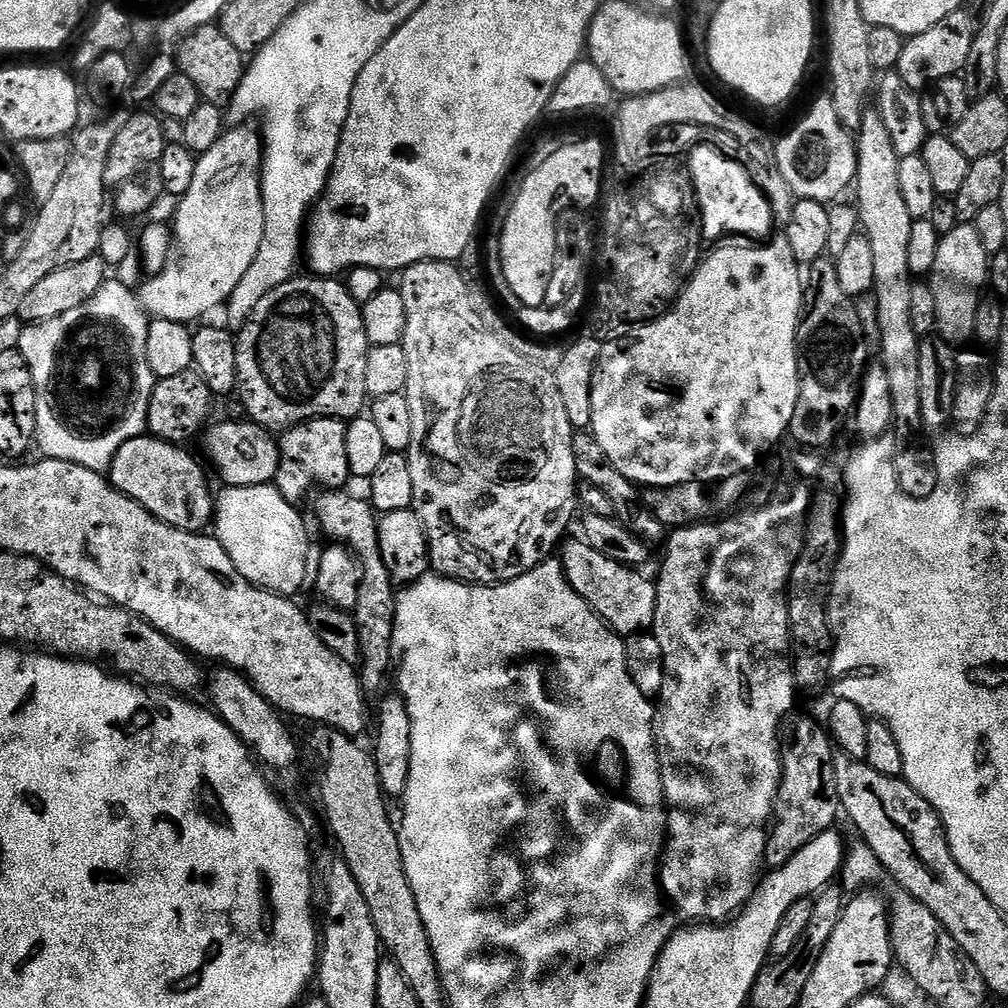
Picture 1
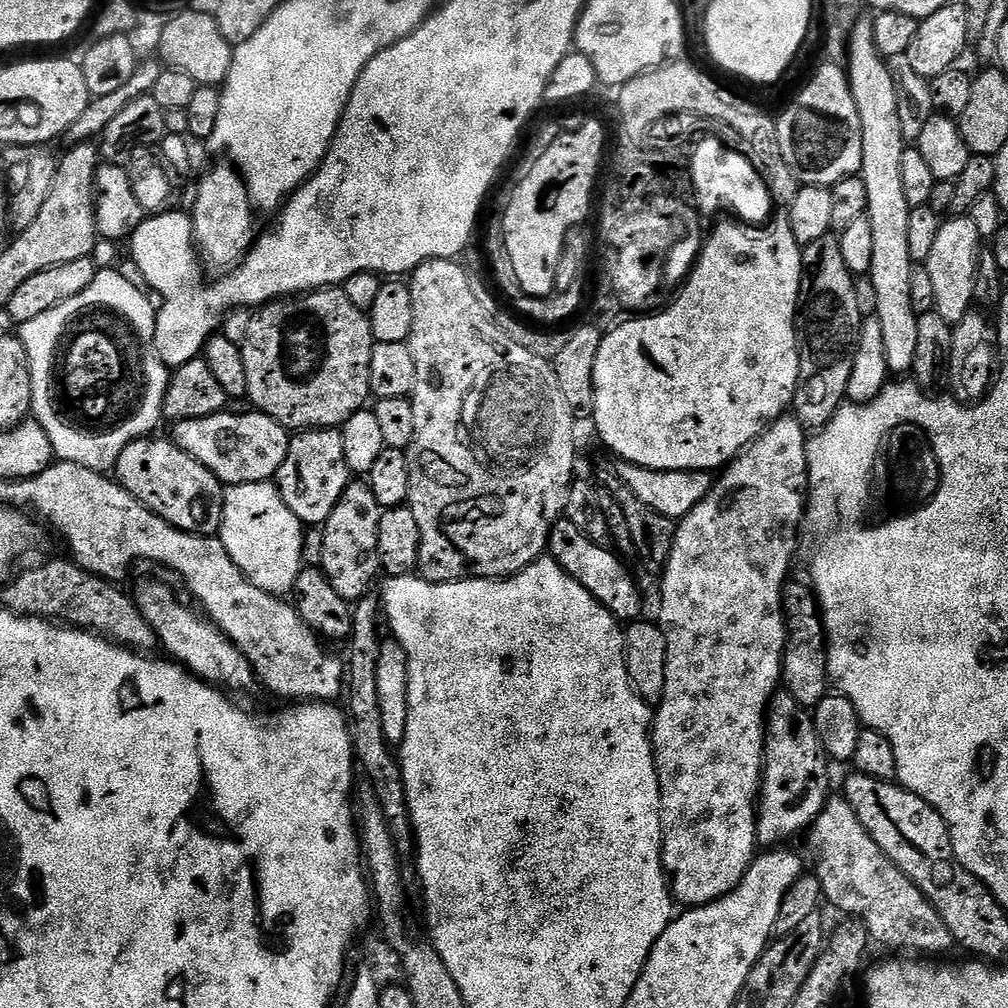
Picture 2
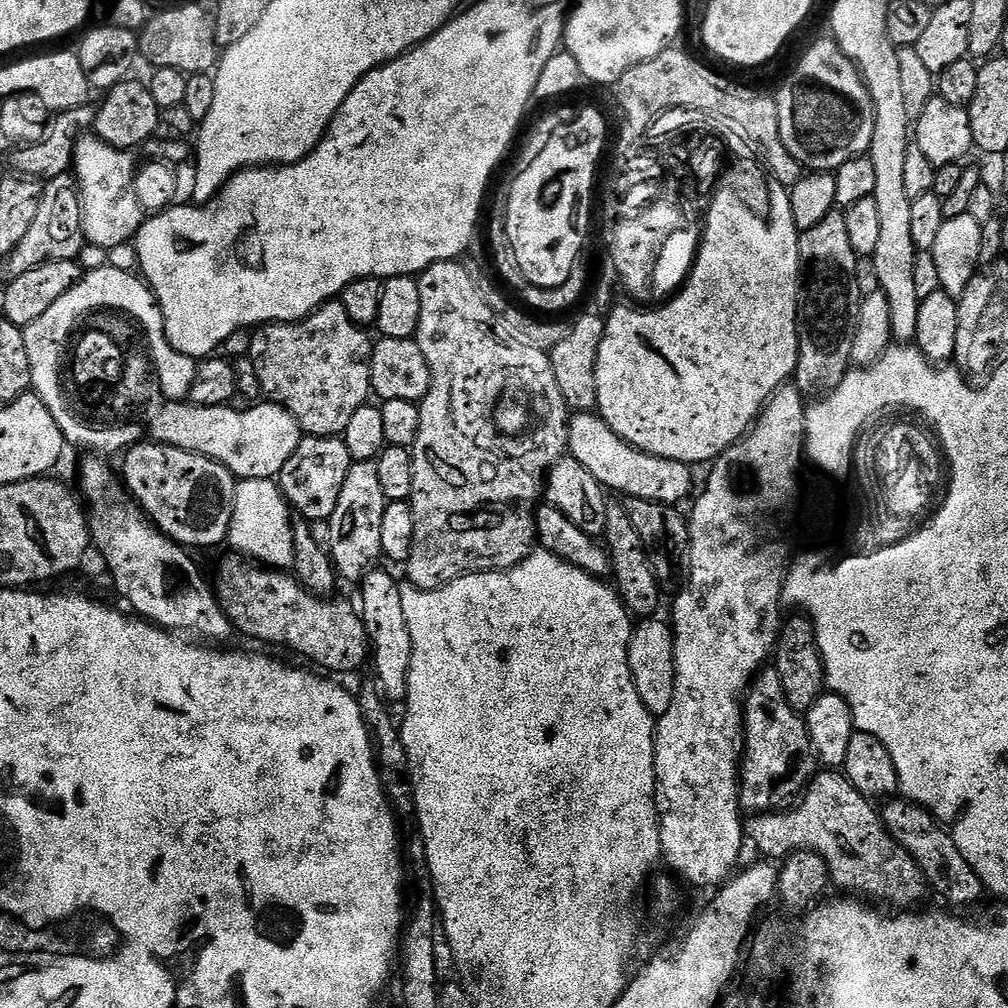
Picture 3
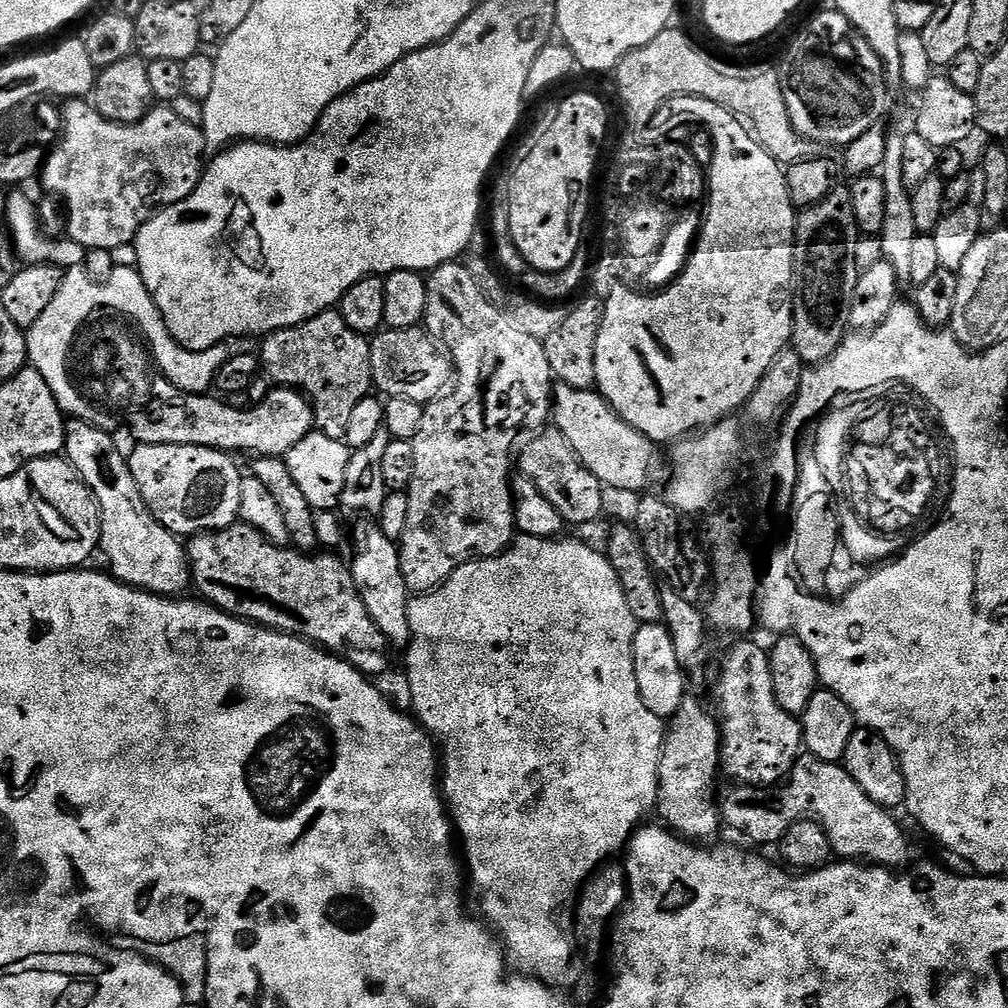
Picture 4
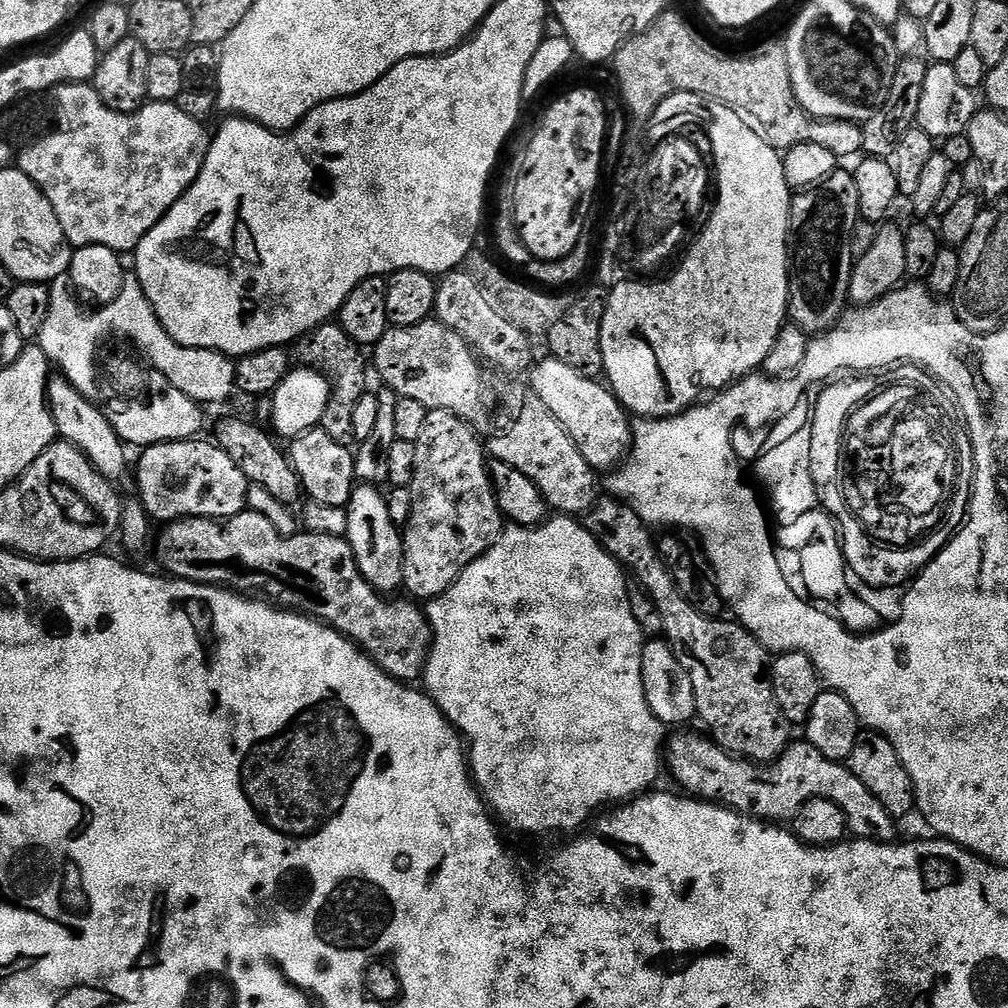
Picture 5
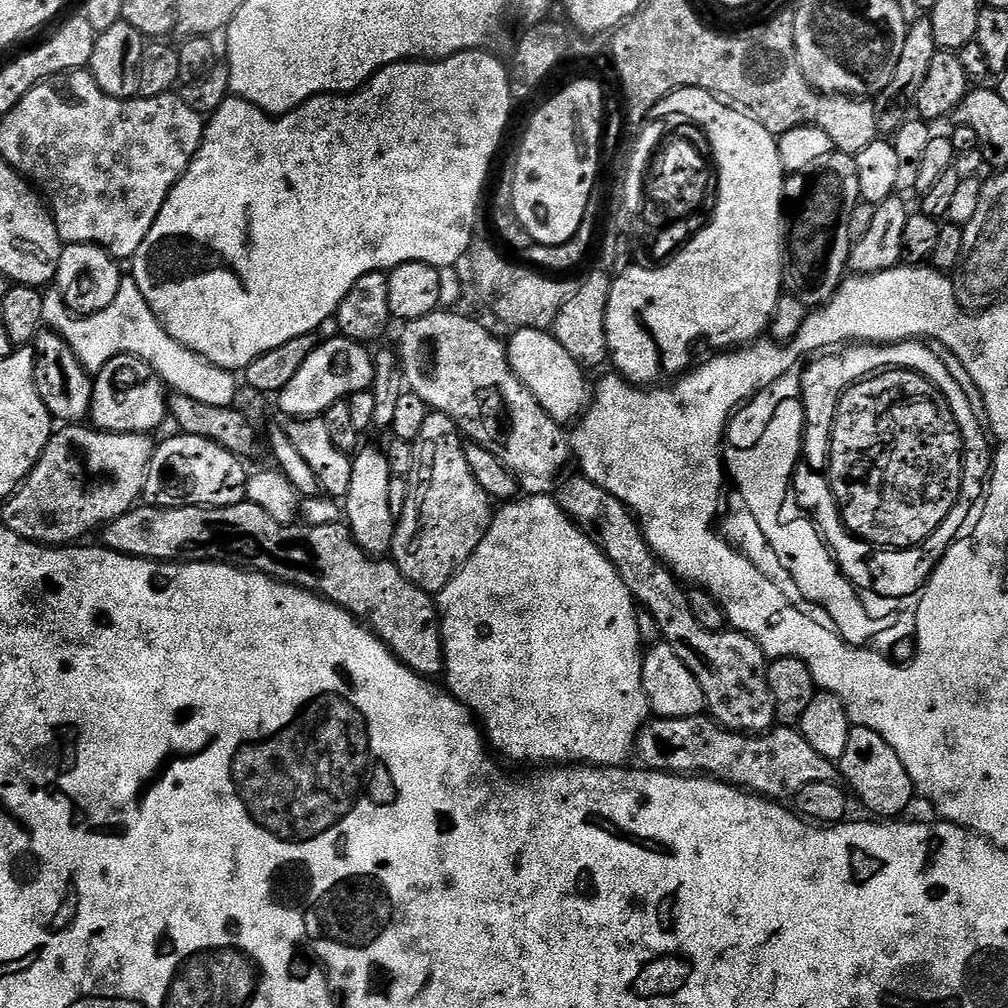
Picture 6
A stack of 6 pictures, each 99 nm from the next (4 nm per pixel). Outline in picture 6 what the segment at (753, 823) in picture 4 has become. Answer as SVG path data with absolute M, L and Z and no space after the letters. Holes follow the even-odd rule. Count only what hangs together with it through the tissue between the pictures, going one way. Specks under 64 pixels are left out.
M707 714L690 718L649 719L636 736L635 755L645 769L673 774L707 774L713 780L733 784L766 800L788 802L802 786L810 782L835 781L838 768L833 761L822 758L810 742L792 726L776 726L766 732L749 734L724 728Z

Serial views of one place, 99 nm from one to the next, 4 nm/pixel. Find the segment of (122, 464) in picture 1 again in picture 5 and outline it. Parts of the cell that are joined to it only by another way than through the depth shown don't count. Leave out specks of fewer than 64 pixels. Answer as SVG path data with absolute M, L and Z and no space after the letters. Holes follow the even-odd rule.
M204 438L191 440L171 440L168 444L151 444L149 448L139 453L140 465L135 465L134 476L140 483L139 503L144 505L144 511L153 521L167 522L179 520L181 515L208 516L211 520L225 520L227 516L233 516L245 511L248 502L249 482L234 466L230 454L226 454L215 443L204 441Z

